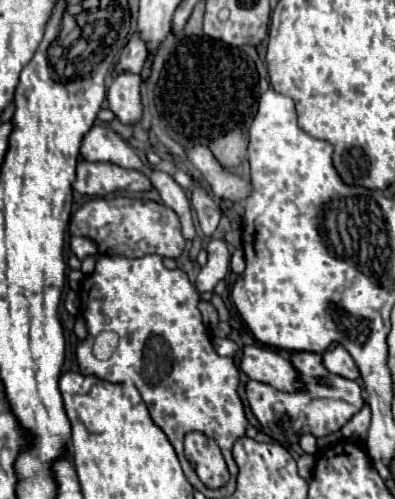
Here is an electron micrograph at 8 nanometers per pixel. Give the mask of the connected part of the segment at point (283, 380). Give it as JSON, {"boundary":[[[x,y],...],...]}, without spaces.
{"boundary":[[[245,346],[241,356],[241,370],[257,382],[269,384],[277,390],[293,392],[301,388],[297,382],[297,372],[283,354],[267,346]]]}

